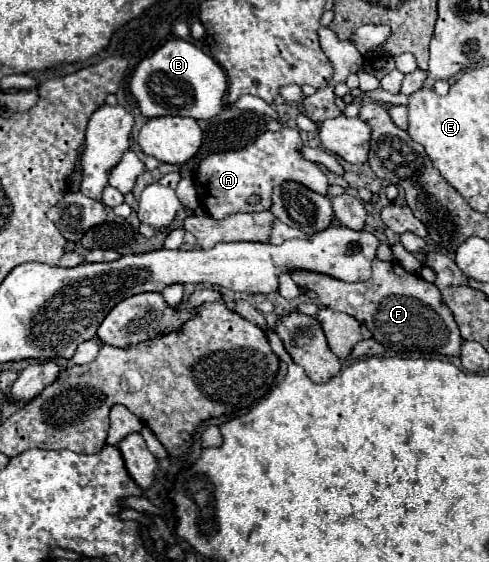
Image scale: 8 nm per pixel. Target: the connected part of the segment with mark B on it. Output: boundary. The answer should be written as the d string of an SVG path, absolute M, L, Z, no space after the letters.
M170 39L154 55L142 59L132 73L130 91L138 101L144 117L180 115L192 119L212 119L224 109L230 109L224 101L228 89L224 69L204 51L184 39Z

